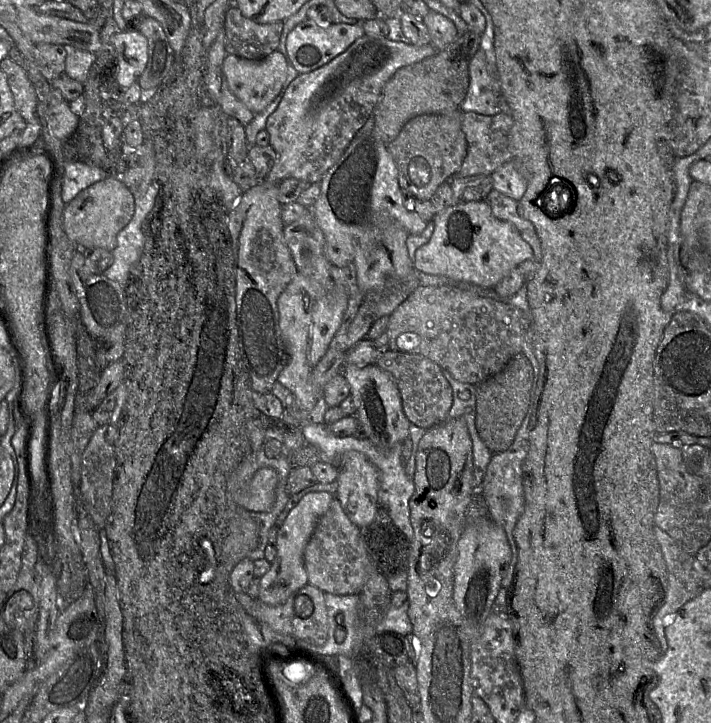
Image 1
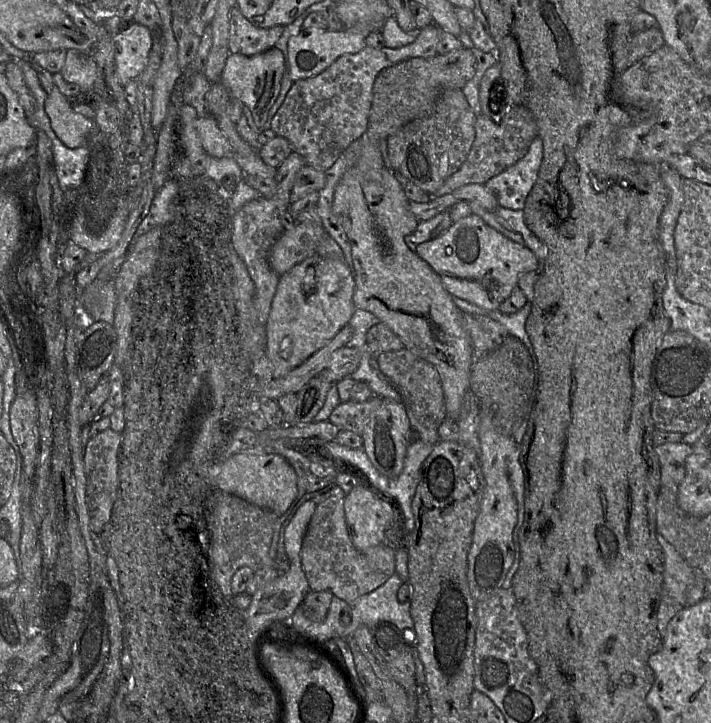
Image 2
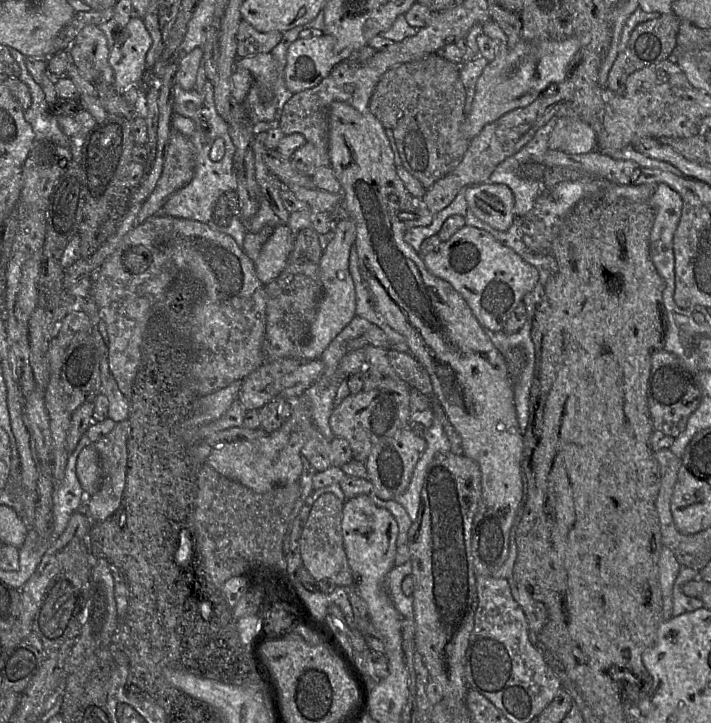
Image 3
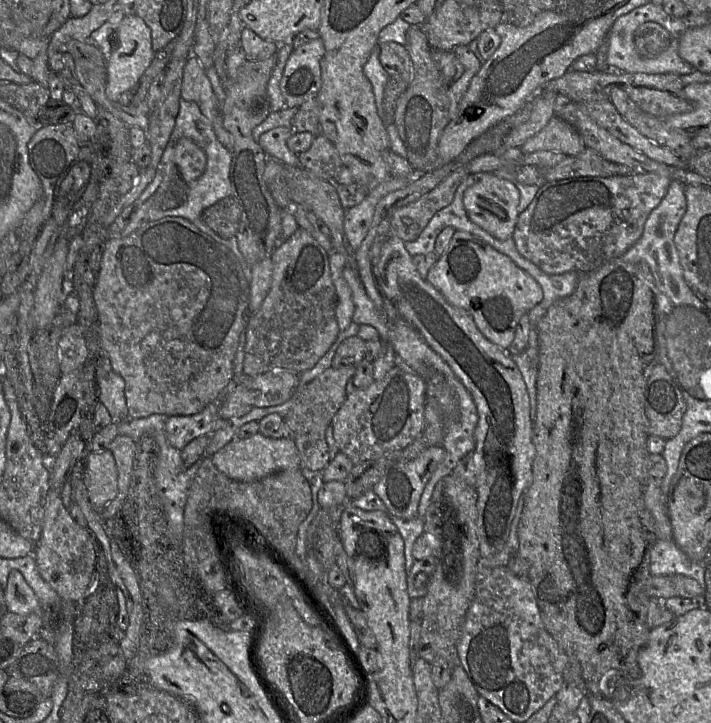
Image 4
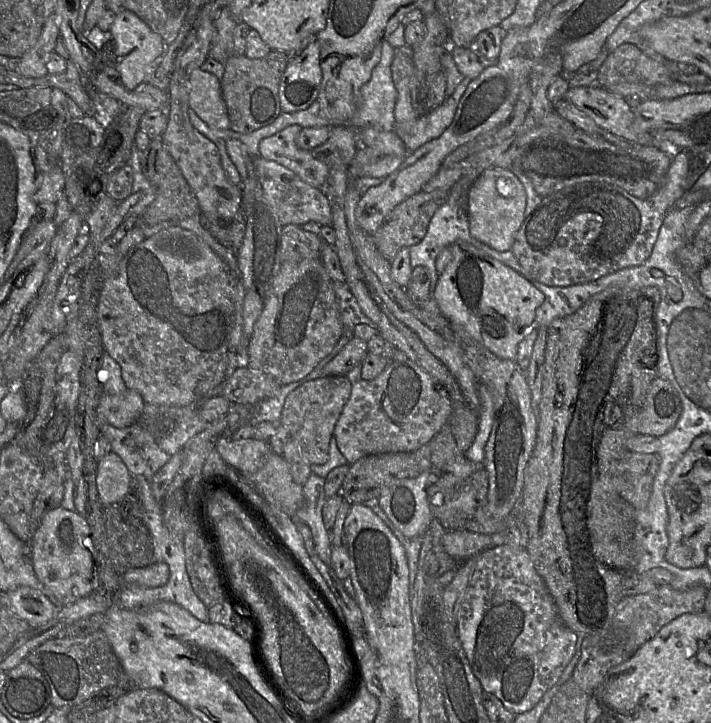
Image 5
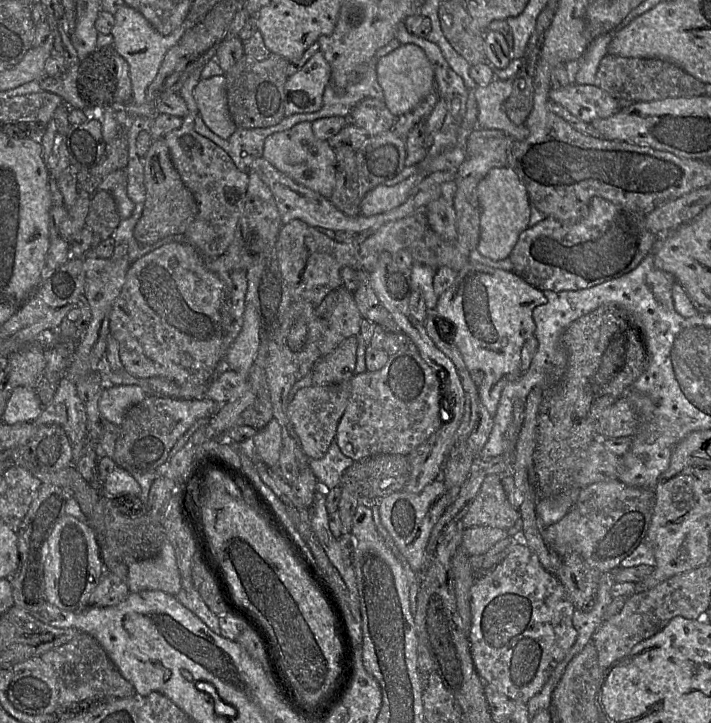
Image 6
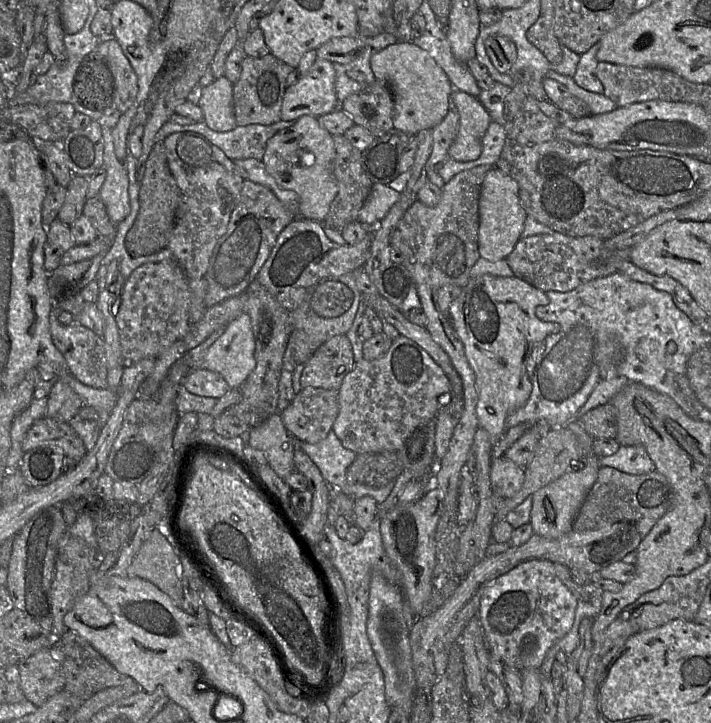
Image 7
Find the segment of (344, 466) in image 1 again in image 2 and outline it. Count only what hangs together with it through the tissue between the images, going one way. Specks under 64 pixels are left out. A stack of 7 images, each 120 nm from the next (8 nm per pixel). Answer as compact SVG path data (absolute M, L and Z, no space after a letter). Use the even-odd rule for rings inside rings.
M369 484L355 486L344 497L344 513L347 528L353 545L358 550L365 550L384 543L385 531L392 520L395 524L395 512L383 498L384 495L377 492Z

